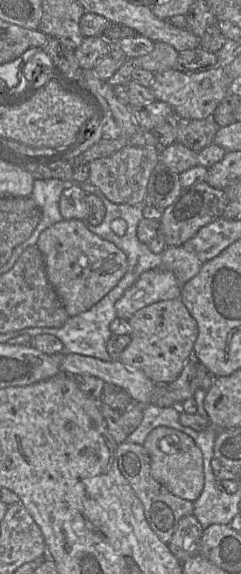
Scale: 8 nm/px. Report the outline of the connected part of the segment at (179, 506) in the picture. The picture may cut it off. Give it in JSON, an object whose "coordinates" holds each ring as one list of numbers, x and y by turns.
{"coordinates":[[122,442,116,448,117,464,137,497,141,500,145,517,161,541,168,544,177,529,181,518,194,514,194,503,172,494,151,474,151,459,143,445]]}

